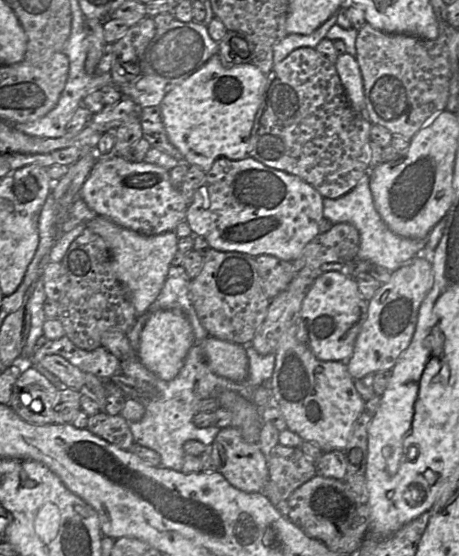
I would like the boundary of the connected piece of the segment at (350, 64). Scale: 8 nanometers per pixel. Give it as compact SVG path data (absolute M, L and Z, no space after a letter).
M345 52L338 55L335 65L351 106L358 112L364 111L363 79L356 58Z

